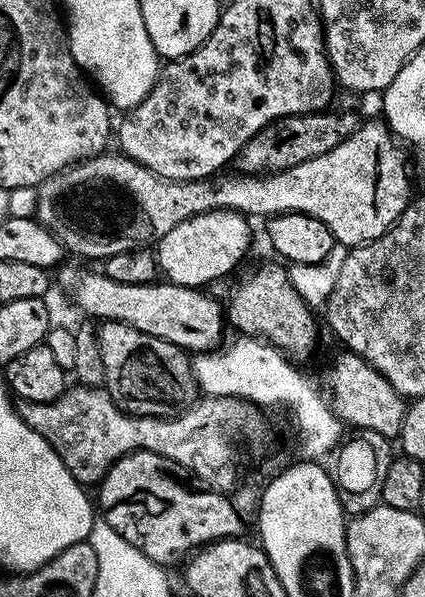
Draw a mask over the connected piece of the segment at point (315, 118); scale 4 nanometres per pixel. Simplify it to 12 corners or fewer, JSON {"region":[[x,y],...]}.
{"region":[[353,112],[284,116],[235,157],[250,176],[335,150],[363,123]]}

